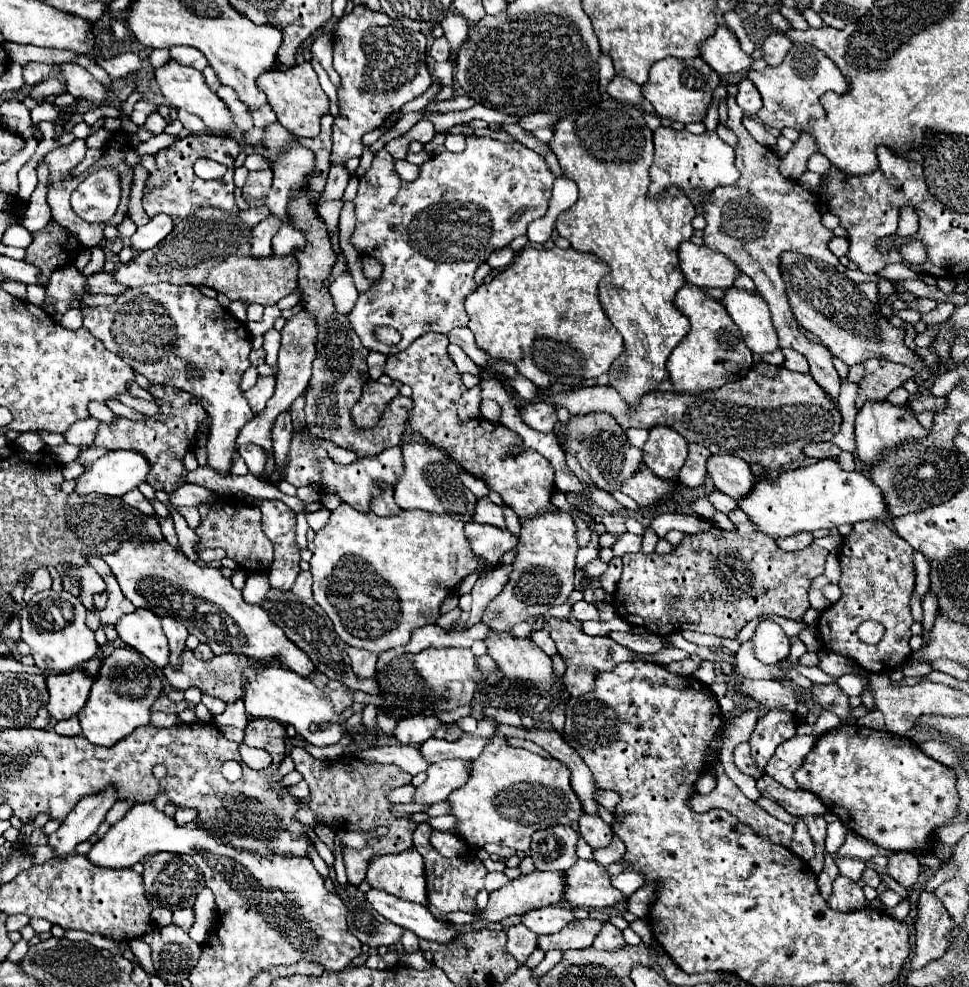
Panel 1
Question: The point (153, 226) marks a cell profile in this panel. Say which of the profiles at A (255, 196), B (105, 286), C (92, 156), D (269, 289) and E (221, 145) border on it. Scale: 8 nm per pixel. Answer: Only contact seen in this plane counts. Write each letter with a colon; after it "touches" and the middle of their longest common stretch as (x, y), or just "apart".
A: apart
B: apart
C: apart
D: touches (160, 242)
E: touches (167, 214)

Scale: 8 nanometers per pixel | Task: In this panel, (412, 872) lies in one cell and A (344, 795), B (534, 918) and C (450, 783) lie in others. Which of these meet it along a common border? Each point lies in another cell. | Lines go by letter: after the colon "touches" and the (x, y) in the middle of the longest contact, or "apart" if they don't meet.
A: touches (385, 855)
B: apart
C: apart

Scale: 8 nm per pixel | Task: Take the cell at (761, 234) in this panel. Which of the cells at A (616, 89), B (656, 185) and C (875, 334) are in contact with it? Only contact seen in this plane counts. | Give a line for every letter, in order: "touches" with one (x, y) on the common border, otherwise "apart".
A: apart
B: touches (723, 185)
C: touches (784, 282)

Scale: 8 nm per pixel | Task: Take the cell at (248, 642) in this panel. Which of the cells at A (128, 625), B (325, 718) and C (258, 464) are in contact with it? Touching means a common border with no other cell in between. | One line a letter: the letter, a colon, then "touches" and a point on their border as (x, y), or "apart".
A: touches (150, 610)
B: touches (292, 670)
C: apart

